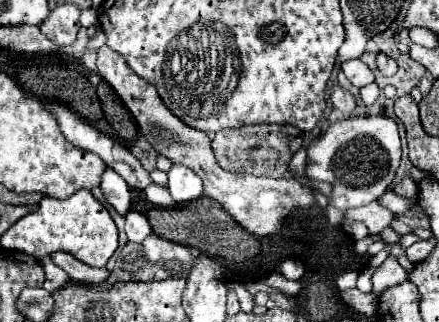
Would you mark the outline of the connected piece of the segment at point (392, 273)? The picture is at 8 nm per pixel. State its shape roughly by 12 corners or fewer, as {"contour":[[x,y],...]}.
{"contour":[[392,254],[374,272],[372,292],[398,286],[408,278]]}

